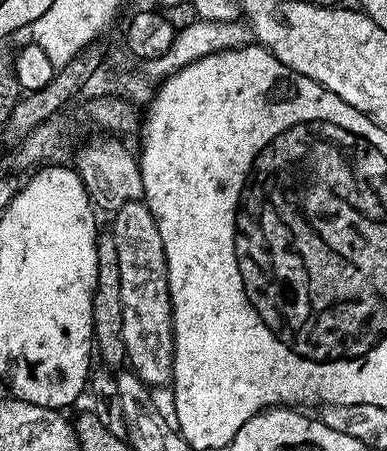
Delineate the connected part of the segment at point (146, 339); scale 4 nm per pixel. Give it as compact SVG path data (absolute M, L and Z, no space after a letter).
M126 200L120 210L111 215L110 235L116 245L117 265L120 271L120 300L123 311L123 329L127 363L131 371L147 386L163 387L173 379L174 369L174 323L171 314L171 294L168 290L167 262L159 227L155 216L142 200Z

